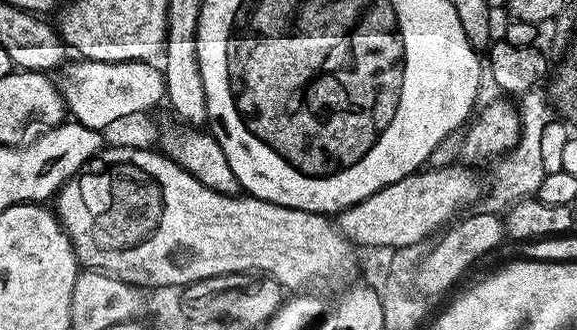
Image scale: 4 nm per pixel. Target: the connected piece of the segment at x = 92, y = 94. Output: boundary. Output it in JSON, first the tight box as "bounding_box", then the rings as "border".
{"bounding_box":[54,58,165,131],"border":[[[81,58],[72,61],[59,67],[54,76],[54,83],[69,115],[91,130],[102,131],[104,126],[115,119],[147,113],[151,111],[150,108],[165,99],[163,71],[155,63],[104,62]]]}

